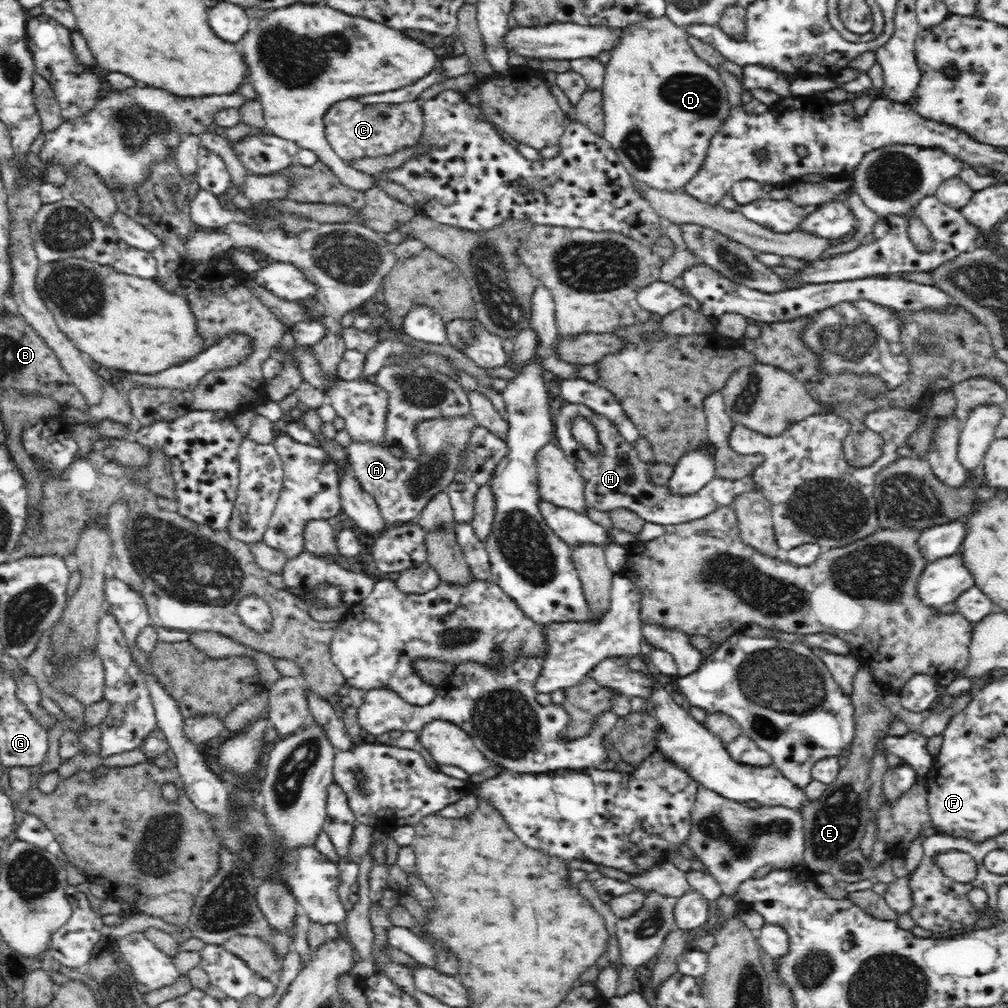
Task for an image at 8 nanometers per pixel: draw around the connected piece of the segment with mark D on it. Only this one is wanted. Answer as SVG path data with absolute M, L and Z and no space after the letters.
M642 15L641 18L630 22L628 26L619 30L619 35L616 42L610 48L610 60L605 64L604 78L601 86L603 96L603 137L612 145L616 151L619 159L623 162L625 170L632 176L632 178L648 184L654 189L660 190L682 190L686 182L693 178L696 174L701 160L704 158L704 152L708 148L708 140L712 136L712 132L716 130L716 126L720 124L720 120L728 114L728 91L724 83L720 79L720 75L716 68L709 65L705 60L702 60L692 48L688 40L689 33L680 28L667 15L657 15L652 18L650 15Z

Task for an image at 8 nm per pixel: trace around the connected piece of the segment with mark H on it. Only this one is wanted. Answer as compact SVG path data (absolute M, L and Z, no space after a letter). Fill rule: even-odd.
M563 403L555 422L554 440L582 475L585 504L588 507L595 507L608 513L617 508L627 508L644 519L649 526L677 525L696 520L696 518L702 518L716 506L716 502L722 502L729 506L732 504L732 496L737 494L738 491L744 491L746 488L752 487L758 489L753 484L752 479L731 481L714 478L694 496L683 499L670 497L666 486L654 486L648 483L646 468L649 468L649 466L639 458L635 448L620 438L616 429L608 424L608 421L589 412L582 405ZM576 419L584 419L594 427L596 441L598 441L596 451L590 451L587 446L578 442L574 433Z

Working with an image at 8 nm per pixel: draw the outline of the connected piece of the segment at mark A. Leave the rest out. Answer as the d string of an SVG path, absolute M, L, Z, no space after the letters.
M470 413L458 419L438 419L420 423L417 435L422 448L426 449L420 462L394 457L386 447L374 447L366 443L352 442L345 450L350 461L354 463L356 484L372 497L389 527L418 520L430 498L453 482L454 472L459 468L460 454L464 450L464 442L468 440L475 426L476 420Z

